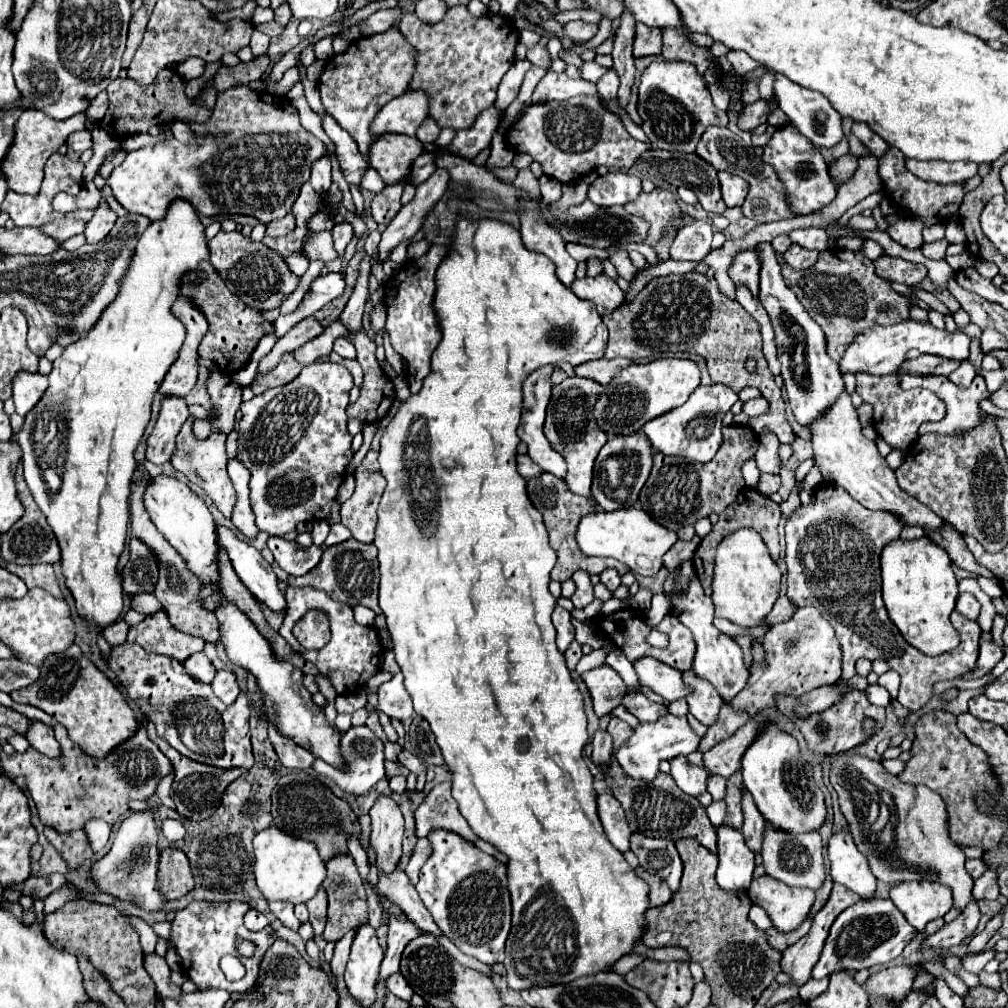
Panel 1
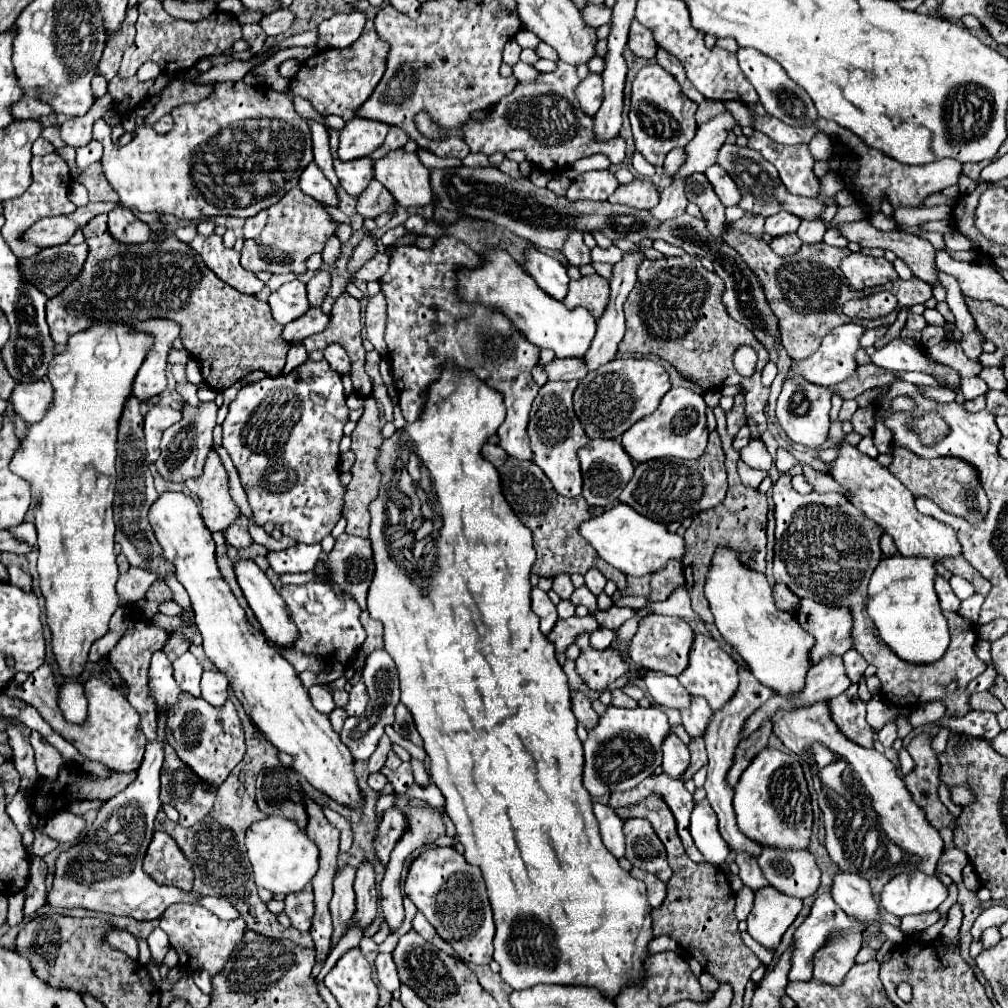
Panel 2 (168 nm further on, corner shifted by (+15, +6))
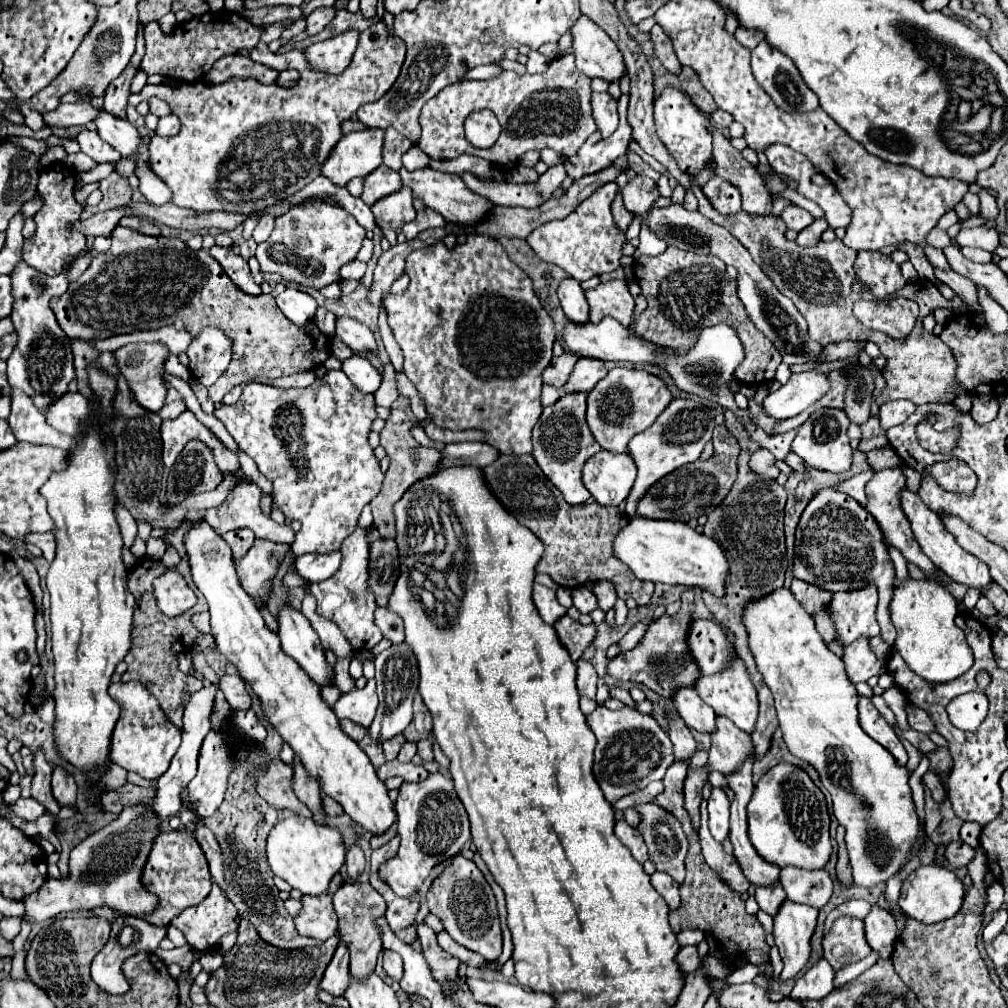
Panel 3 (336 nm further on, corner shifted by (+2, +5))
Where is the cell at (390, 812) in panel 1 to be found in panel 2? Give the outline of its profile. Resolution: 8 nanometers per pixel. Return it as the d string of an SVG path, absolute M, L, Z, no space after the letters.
M363 861L357 869L355 879L355 895L357 895L357 913L351 919L359 921L361 927L367 927L377 915L377 887L375 887L375 869L371 863Z

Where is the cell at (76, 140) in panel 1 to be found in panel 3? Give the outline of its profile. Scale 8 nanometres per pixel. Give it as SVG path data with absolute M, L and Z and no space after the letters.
M82 130L76 140L78 140L82 152L86 156L90 156L96 164L104 164L104 162L116 164L120 160L120 154L114 152L108 142L98 138L98 134L94 130Z

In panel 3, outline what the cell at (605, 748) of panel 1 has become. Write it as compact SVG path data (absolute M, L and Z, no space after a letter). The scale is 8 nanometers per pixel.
M582 658L576 662L578 666L578 678L576 678L576 686L578 686L578 692L582 696L588 696L588 698L594 698L596 696L596 670L590 662L584 662Z

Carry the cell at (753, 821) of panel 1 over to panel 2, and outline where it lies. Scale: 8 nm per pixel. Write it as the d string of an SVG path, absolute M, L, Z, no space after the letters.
M745 851L735 853L735 863L739 865L739 877L747 887L757 891L767 885L767 879L763 877L763 873L757 865L757 859L751 853L745 853Z

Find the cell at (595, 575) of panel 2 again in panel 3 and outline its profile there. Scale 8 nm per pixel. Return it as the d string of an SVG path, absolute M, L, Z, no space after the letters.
M596 582L594 588L592 588L592 594L596 596L600 610L608 612L610 608L614 608L616 590L614 590L614 584L612 582Z

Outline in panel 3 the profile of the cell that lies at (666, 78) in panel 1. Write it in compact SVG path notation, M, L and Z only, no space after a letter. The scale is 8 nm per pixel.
M668 86L658 100L654 102L654 120L656 120L656 130L668 152L676 158L680 170L688 172L690 176L698 174L698 170L704 170L712 162L712 136L710 136L710 120L698 112L698 108L690 102L690 98Z

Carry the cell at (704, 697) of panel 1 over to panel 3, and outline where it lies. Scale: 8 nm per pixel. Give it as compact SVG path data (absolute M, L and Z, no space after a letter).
M716 718L716 732L712 734L712 748L708 752L706 770L712 774L714 770L722 774L736 772L744 760L756 758L750 734L738 730L728 718Z

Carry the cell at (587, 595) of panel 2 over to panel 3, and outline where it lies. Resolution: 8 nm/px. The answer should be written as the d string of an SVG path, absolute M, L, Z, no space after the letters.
M574 588L572 590L572 602L582 614L590 614L596 606L596 600L592 598L592 592L588 588Z

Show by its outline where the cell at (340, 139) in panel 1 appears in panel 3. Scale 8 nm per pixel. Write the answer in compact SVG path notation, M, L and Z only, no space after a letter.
M378 166L374 172L370 172L366 176L366 184L364 184L364 194L362 200L372 206L376 200L390 196L394 192L400 192L402 188L402 180L400 174L390 170L388 166Z

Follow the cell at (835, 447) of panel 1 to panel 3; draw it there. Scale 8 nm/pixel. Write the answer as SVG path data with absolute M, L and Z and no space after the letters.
M904 490L904 492L902 492L902 510L904 510L906 518L908 518L910 524L912 524L914 538L916 538L916 542L920 544L922 552L924 552L924 554L934 562L934 566L936 566L938 570L942 570L950 580L954 580L954 582L958 582L958 584L964 584L964 586L968 586L968 588L974 588L974 590L978 590L978 592L984 592L984 590L992 584L992 578L990 578L990 574L988 574L988 570L986 570L986 564L984 564L982 560L974 558L972 554L968 554L966 550L962 550L962 548L958 546L958 542L954 540L954 536L952 536L952 534L946 530L946 526L942 524L940 516L934 514L934 512L918 498L916 492L910 492L910 490Z

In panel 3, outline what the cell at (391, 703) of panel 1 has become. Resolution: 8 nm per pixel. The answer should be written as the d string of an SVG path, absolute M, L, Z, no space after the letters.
M368 680L366 688L352 690L340 696L340 700L332 706L338 720L350 720L354 724L360 724L362 728L368 728L374 720L378 708L378 696L376 696L376 684L374 680Z

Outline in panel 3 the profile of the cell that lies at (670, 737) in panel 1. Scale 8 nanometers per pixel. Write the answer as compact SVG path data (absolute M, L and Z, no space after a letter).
M598 706L594 714L586 716L586 722L598 738L594 752L594 776L608 802L614 802L626 794L646 788L654 780L664 778L666 768L674 760L672 742L652 716L644 716L630 706L624 706L622 710Z

